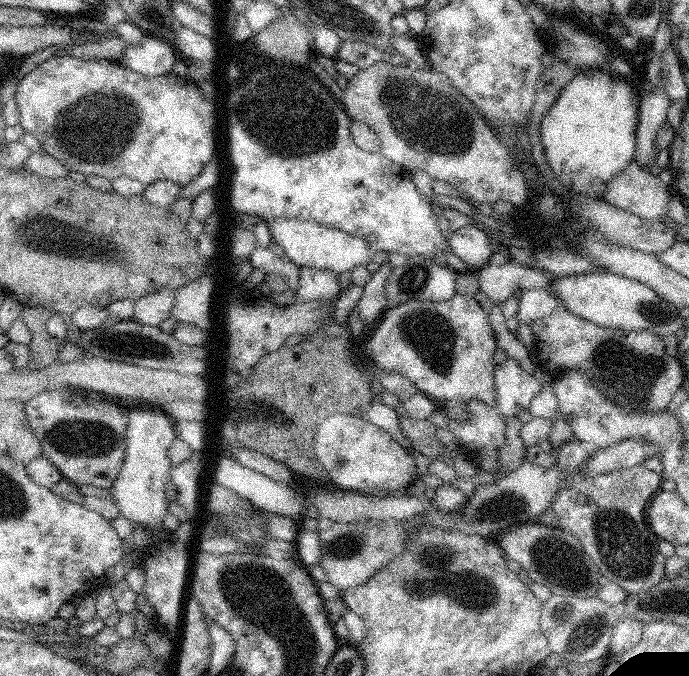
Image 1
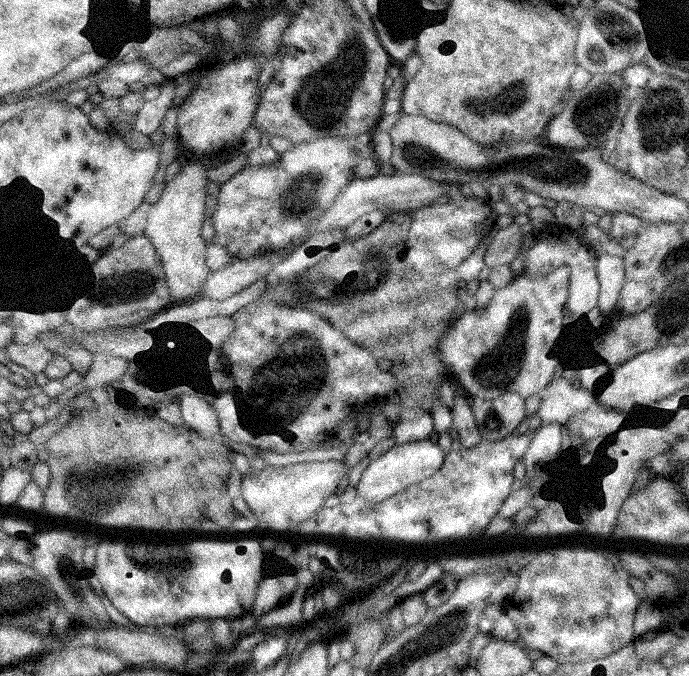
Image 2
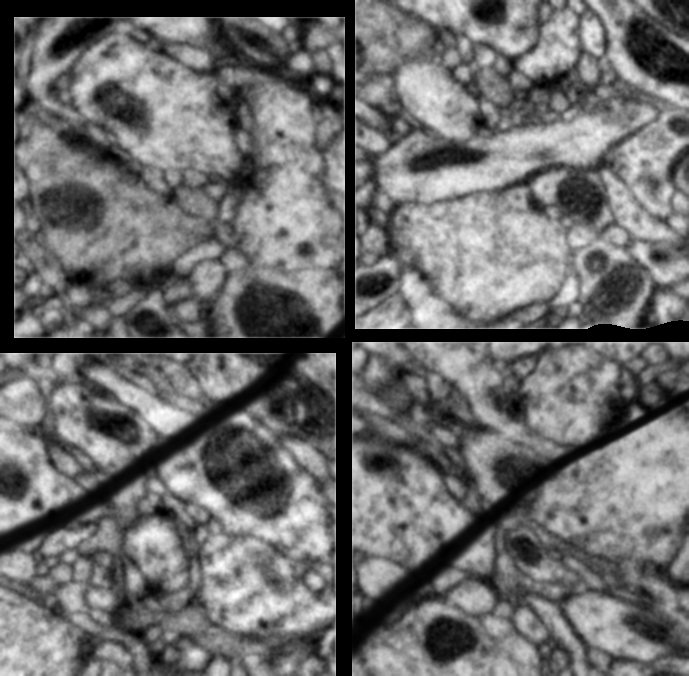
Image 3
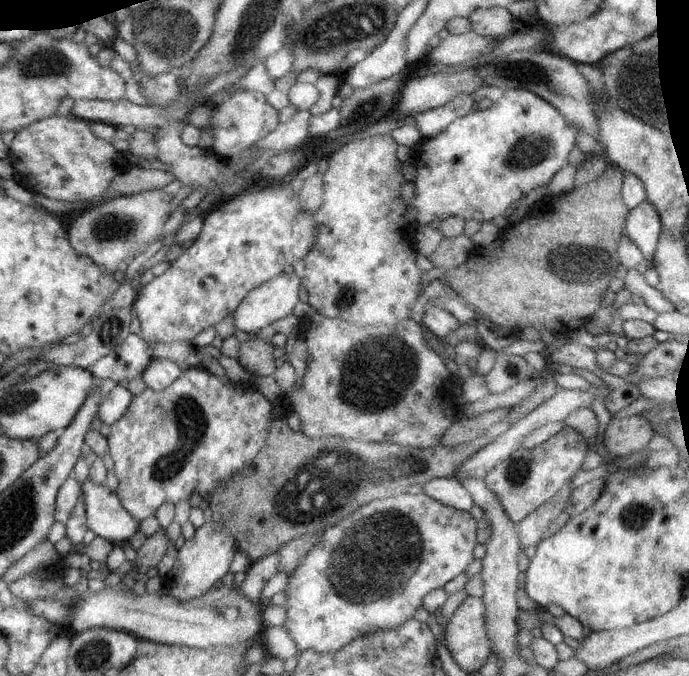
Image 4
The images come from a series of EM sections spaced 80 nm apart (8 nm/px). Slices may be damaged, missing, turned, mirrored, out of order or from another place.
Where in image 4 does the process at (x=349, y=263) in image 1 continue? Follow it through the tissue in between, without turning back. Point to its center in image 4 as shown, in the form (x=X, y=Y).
(x=276, y=299)

